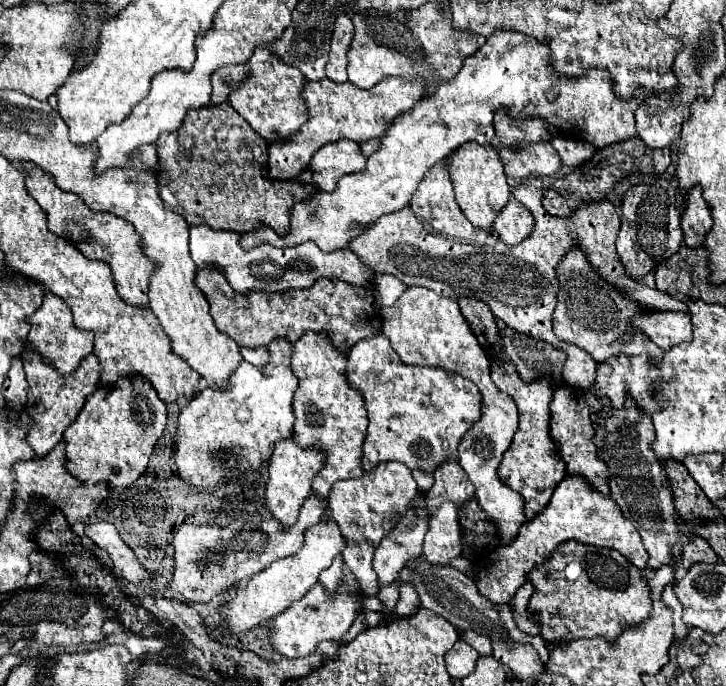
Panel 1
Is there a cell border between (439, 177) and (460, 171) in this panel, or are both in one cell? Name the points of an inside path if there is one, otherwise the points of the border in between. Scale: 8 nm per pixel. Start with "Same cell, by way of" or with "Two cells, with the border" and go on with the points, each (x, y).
Two cells, with the border (450, 156), (449, 171), (452, 184), (454, 185), (456, 200), (461, 211), (463, 211), (465, 217), (475, 227), (494, 233)

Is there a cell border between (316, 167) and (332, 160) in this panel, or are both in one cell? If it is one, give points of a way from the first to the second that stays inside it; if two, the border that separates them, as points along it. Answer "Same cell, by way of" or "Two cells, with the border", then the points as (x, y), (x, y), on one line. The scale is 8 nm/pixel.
Same cell, by way of (324, 164)

